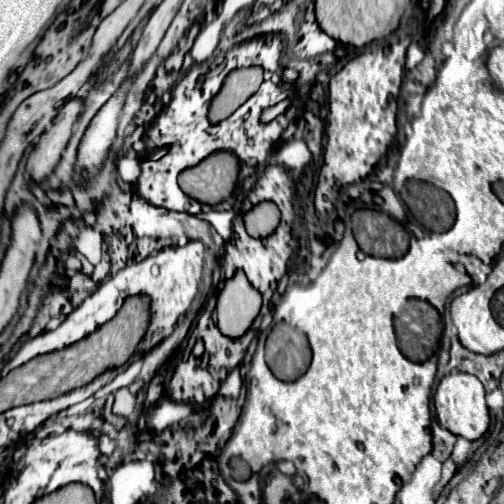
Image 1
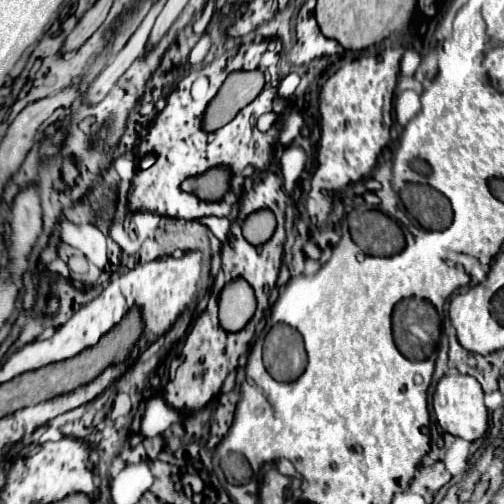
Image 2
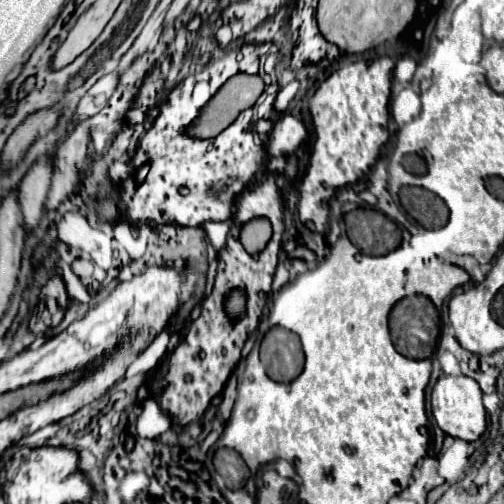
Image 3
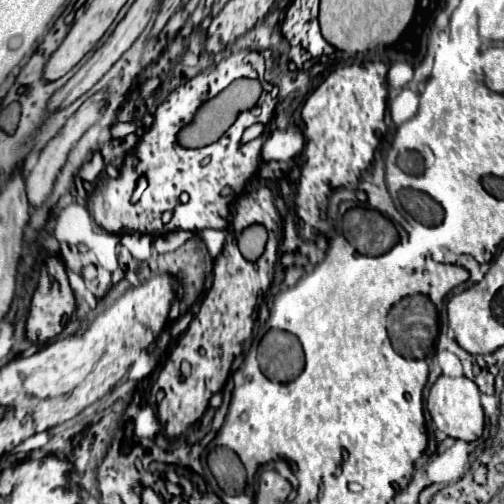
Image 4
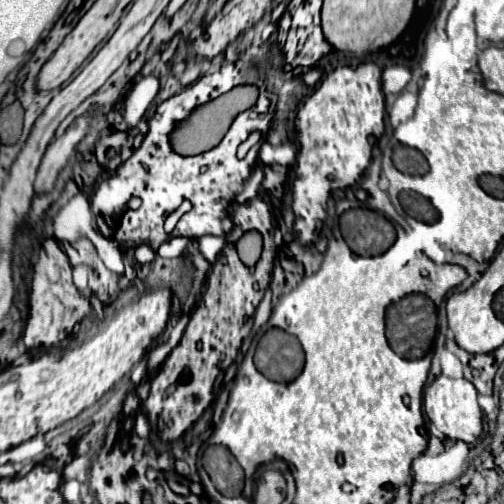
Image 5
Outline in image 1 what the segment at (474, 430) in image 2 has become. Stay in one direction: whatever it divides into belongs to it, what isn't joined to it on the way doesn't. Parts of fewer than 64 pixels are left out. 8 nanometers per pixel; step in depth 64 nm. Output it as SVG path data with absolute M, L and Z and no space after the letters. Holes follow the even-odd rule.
M452 372L452 374L444 376L434 394L434 410L436 410L436 418L442 428L446 428L452 434L462 436L466 440L478 440L490 426L488 406L484 402L484 386L472 374Z

